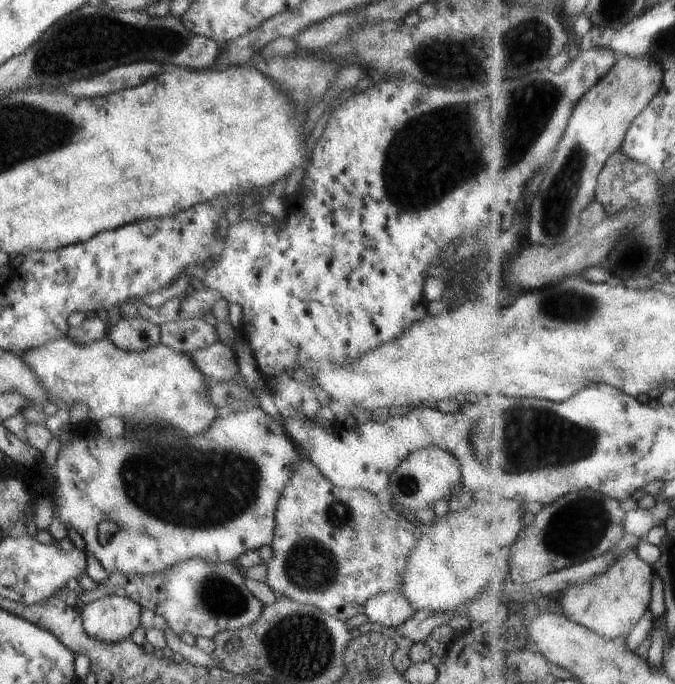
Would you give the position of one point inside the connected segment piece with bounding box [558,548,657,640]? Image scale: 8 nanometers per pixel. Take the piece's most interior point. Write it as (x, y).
(613, 605)

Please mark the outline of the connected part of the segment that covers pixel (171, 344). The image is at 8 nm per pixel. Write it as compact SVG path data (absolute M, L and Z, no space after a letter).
M203 318L179 319L158 326L160 344L186 355L212 345L219 339L216 328L207 324Z

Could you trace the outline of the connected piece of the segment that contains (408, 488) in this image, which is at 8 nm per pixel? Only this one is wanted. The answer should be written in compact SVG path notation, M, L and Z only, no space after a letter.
M426 446L417 449L397 465L389 479L387 490L392 500L411 513L427 507L432 508L433 504L441 499L448 501L452 496L456 496L461 488L461 470L458 460L451 452L436 446Z

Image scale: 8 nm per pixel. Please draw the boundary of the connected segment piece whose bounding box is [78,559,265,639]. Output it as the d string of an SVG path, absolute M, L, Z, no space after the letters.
M201 559L176 564L160 573L133 575L115 571L98 582L96 590L83 590L78 603L84 605L101 597L115 595L130 598L142 609L162 616L178 637L188 633L196 638L214 639L219 633L247 628L260 618L265 608L245 588L244 578L231 563L209 564Z

